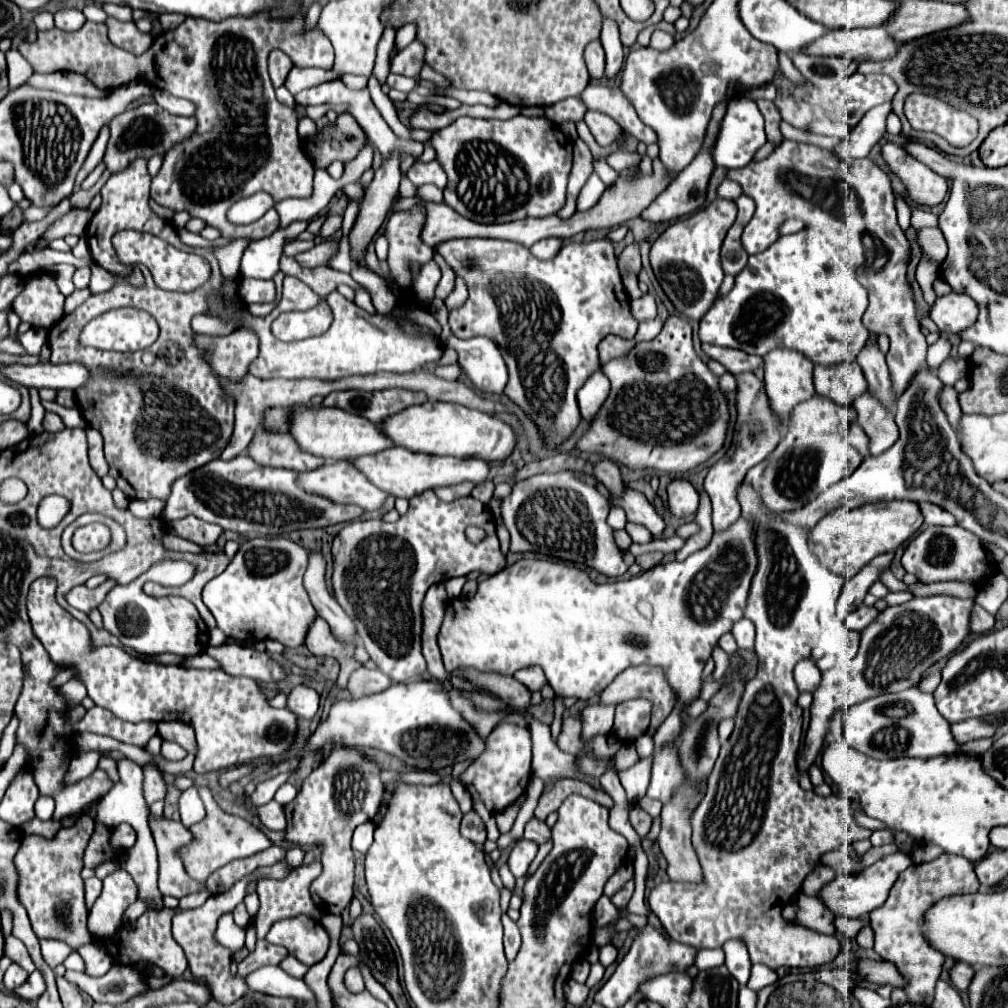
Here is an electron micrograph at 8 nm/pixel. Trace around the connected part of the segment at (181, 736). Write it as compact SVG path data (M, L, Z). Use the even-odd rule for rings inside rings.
M159 722L159 736L169 742L177 742L187 752L195 754L195 732L185 722Z

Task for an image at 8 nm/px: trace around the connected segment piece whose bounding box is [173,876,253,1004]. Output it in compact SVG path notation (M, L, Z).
M253 876L249 878L243 878L239 880L229 892L223 892L223 894L215 894L215 896L209 896L209 900L201 906L201 908L193 908L193 910L181 910L173 916L173 938L177 940L177 944L183 948L187 960L189 960L189 970L191 970L191 976L195 980L201 980L209 986L211 994L215 994L215 998L219 1002L235 1002L237 998L241 998L249 988L245 986L243 978L239 976L231 976L229 972L229 948L225 948L223 944L219 944L215 940L215 930L217 930L217 920L221 914L225 912L231 912L239 902L243 902L243 896L245 896L245 888L247 888L247 882L251 880Z

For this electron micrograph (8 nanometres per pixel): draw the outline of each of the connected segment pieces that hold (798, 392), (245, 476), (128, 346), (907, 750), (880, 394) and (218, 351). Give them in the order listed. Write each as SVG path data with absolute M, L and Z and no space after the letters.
M779 348L779 350L771 350L771 354L765 354L763 364L765 364L765 388L767 388L767 396L771 400L771 408L783 420L783 426L787 426L793 406L811 398L811 394L815 392L813 362L807 362L807 358L803 358L803 354L799 354L795 350Z
M237 456L229 462L217 458L175 480L163 516L167 522L173 522L193 514L199 520L219 524L223 530L275 538L287 530L325 528L339 522L357 520L363 514L359 506L333 504L327 498L307 494L301 486L297 486L295 478L297 472L293 470L259 466L247 456Z
M119 308L119 310L109 310L95 320L91 320L85 330L81 332L81 344L83 346L97 346L99 350L117 350L117 352L133 352L133 350L143 350L151 346L159 336L157 322L151 314L135 308Z
M917 686L897 694L879 694L867 702L847 708L843 728L845 740L851 748L877 760L903 756L931 758L941 754L955 754L959 748L951 736L949 722L935 708L933 694L921 692Z
M869 334L867 344L863 346L863 350L857 354L857 364L863 370L863 376L867 378L869 390L887 406L891 408L893 404L893 384L887 372L887 364L885 364L885 354L879 350L877 346L877 334Z
M237 330L229 336L197 334L195 342L207 354L211 368L231 380L245 376L251 360L257 356L257 336L251 330Z

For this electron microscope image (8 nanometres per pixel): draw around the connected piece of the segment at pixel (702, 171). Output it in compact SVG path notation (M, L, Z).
M725 96L723 100L719 100L719 106L715 106L713 110L713 116L711 116L711 126L707 128L707 138L703 142L703 148L699 150L699 154L693 158L693 162L687 166L687 170L683 170L683 174L679 174L675 178L675 182L663 192L659 194L649 206L647 210L643 210L641 218L643 220L649 220L649 222L671 222L671 220L677 220L685 214L691 214L695 212L697 208L703 206L705 202L705 196L707 196L707 184L709 184L709 178L715 170L715 162L711 162L711 154L707 154L707 150L711 150L711 142L715 142L715 130L719 130L719 122L723 120L723 114L727 110L727 102L731 100L733 96Z

